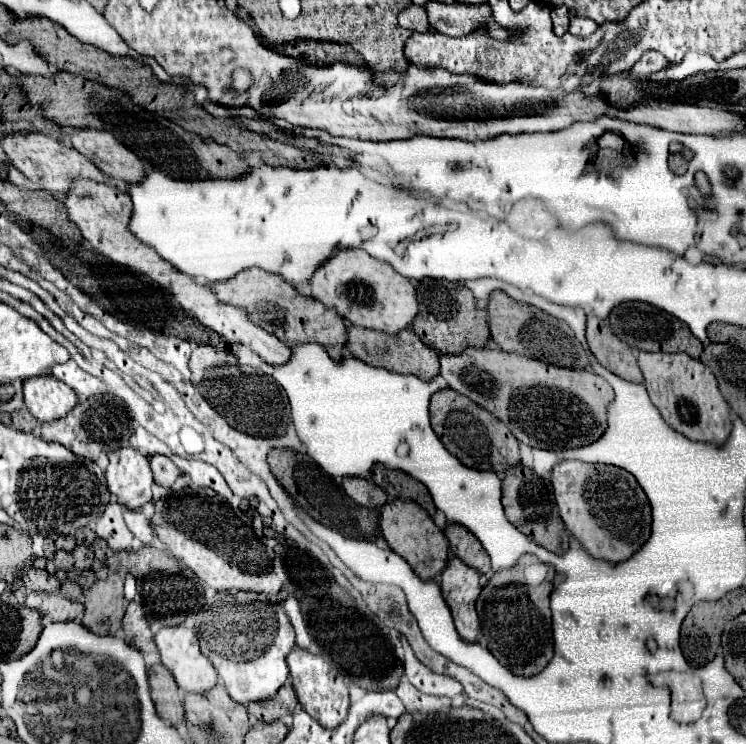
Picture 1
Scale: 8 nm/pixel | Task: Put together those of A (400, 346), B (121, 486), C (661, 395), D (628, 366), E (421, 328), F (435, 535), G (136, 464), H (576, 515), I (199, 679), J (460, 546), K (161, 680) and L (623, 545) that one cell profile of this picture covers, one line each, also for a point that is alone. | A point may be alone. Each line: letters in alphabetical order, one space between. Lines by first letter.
A
B G
C
D
E
F
H L
I
J
K

